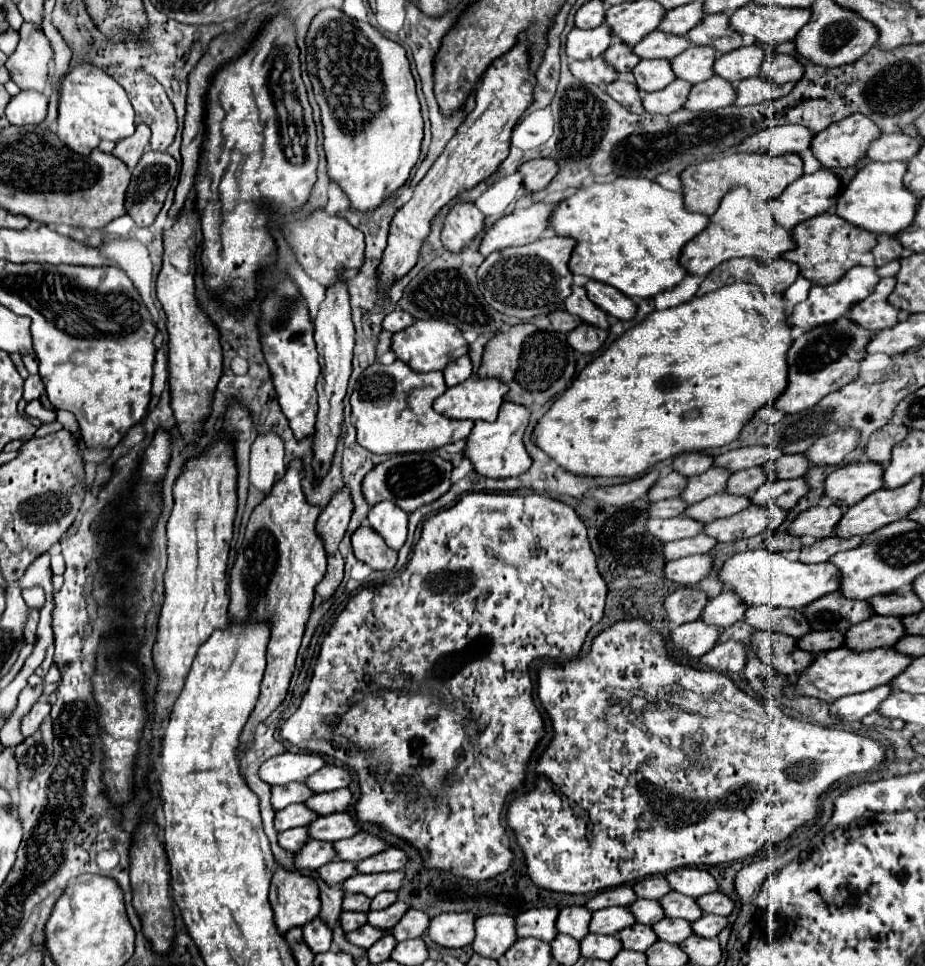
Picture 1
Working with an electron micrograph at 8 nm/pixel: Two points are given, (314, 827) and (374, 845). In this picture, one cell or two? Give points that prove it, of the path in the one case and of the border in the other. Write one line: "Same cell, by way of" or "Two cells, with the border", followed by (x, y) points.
Two cells, with the border (333, 843), (335, 841), (340, 841), (341, 839), (346, 839), (347, 837), (352, 837), (355, 833), (358, 833), (360, 831)

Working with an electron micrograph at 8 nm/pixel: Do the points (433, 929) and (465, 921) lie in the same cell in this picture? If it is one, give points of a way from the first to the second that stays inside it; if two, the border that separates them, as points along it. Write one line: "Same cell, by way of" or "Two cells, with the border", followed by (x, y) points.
Same cell, by way of (446, 924)

